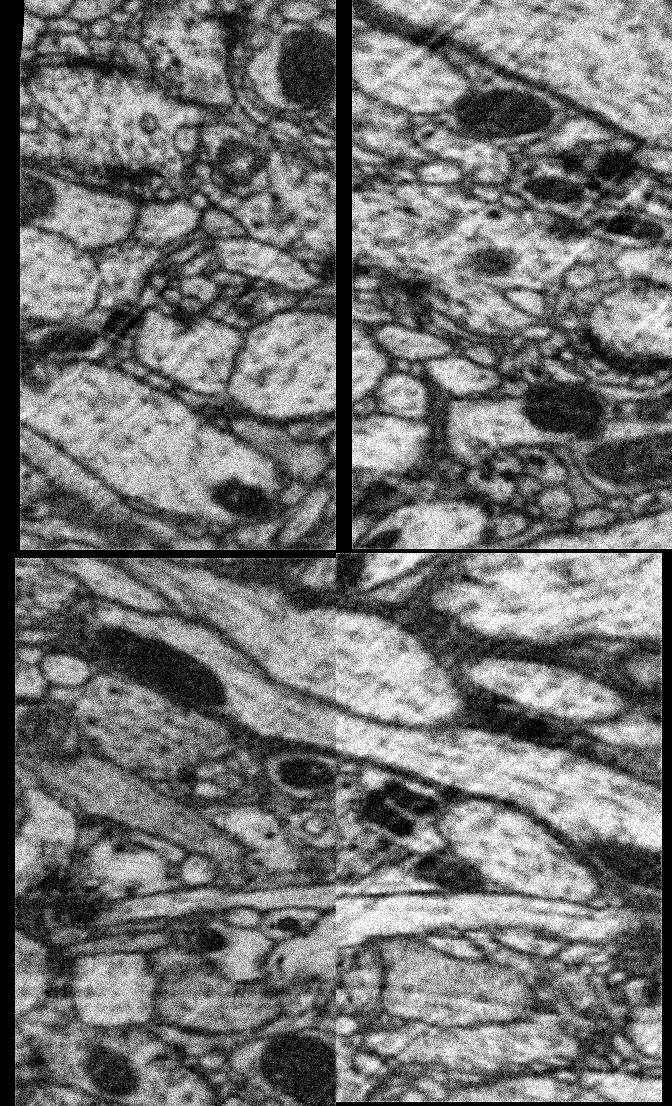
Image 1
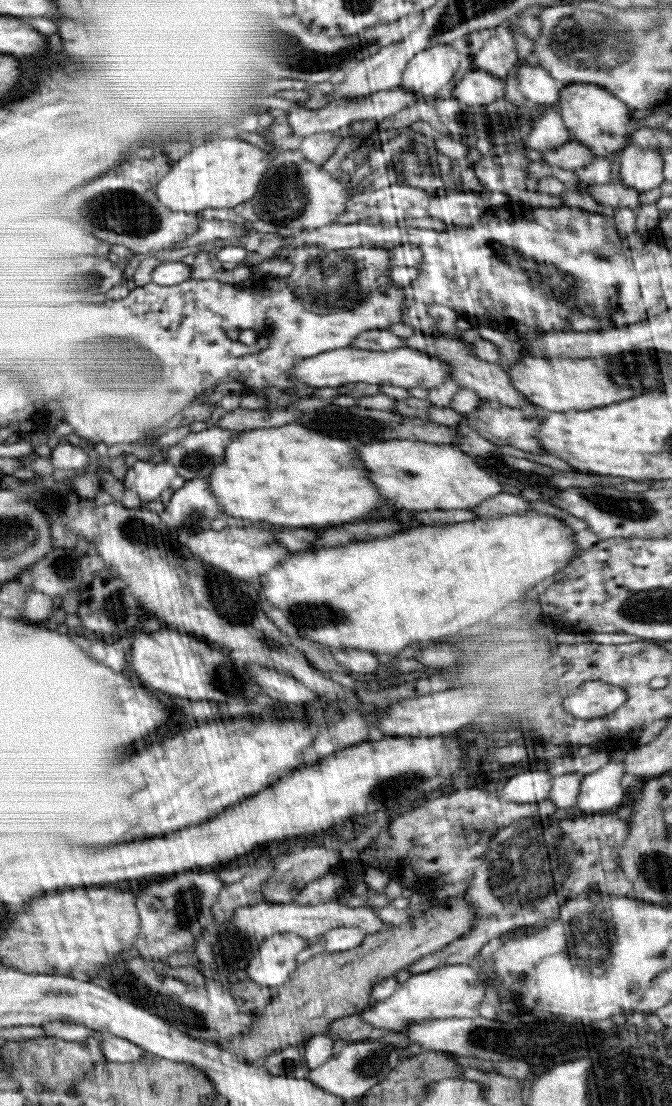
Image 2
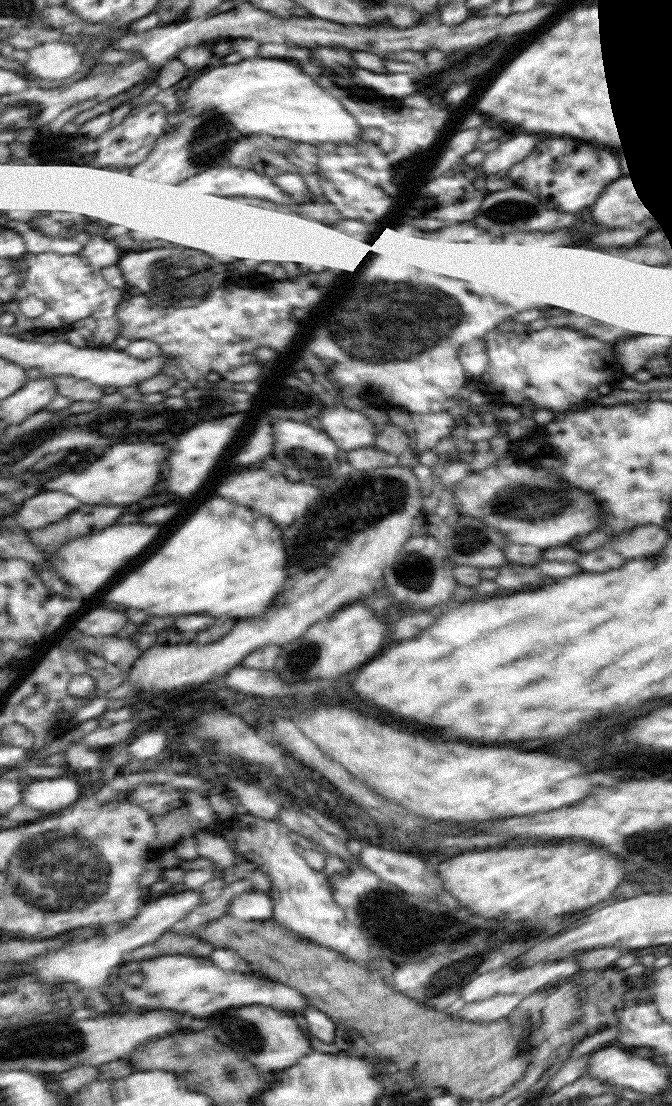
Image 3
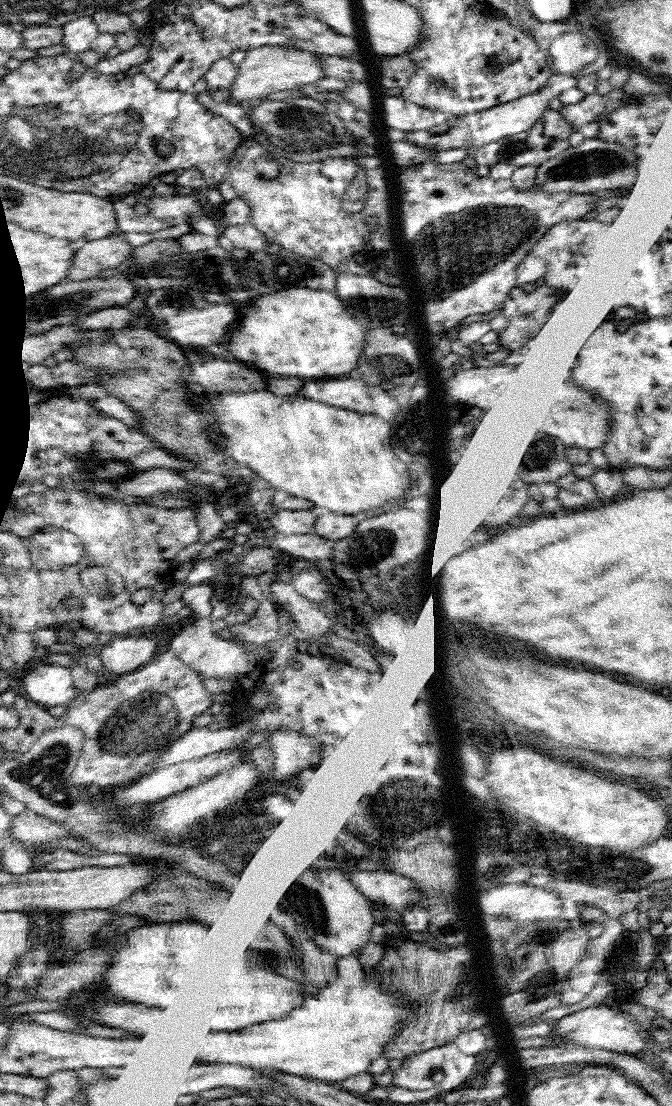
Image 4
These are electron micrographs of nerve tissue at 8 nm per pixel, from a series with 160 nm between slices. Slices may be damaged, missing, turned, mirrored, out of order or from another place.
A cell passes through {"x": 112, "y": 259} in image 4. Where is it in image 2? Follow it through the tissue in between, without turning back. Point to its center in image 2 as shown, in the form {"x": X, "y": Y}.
{"x": 488, "y": 381}

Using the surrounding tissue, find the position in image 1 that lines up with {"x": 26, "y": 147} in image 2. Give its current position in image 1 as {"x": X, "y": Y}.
{"x": 602, "y": 42}

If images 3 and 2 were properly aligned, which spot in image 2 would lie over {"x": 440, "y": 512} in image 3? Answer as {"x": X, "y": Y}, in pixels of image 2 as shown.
{"x": 93, "y": 552}

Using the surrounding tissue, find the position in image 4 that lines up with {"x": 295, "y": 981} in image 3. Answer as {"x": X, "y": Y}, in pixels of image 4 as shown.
{"x": 389, "y": 867}

